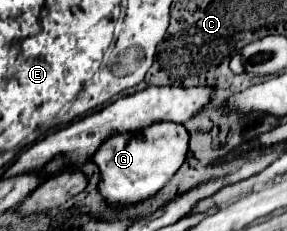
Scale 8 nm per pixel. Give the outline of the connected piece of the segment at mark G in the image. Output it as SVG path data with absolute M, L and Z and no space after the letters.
M155 122L145 128L143 136L113 134L105 138L89 160L93 160L99 166L101 176L105 178L105 188L101 188L101 194L111 204L127 204L149 198L157 190L161 190L183 164L187 150L189 132L183 124Z

